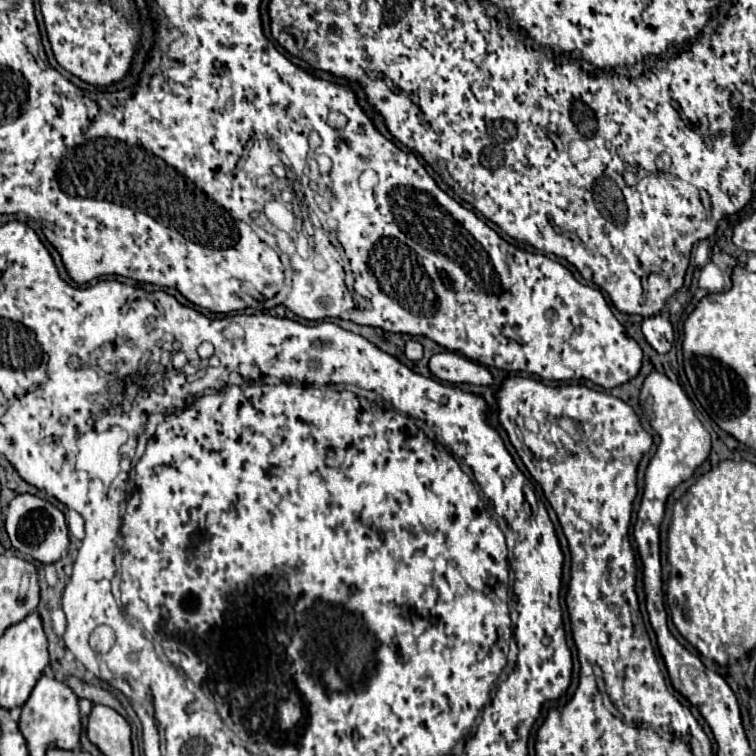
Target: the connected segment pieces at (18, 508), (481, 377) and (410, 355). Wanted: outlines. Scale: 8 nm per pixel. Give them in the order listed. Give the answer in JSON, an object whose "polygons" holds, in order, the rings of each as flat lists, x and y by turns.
{"polygons":[[[18,494,10,502,8,516,6,516,6,532,8,532,12,546,18,552,22,552,24,556,30,556,42,564,52,564,52,562,60,560,70,544,64,514,48,500,40,500,38,496,32,496,32,494]],[[454,352,432,356,430,370,436,378,452,384,492,384,492,374,486,366,480,366]],[[408,340,408,342,406,342,406,348,404,348,404,354,406,354,406,358,412,360,412,362,422,360,422,356,424,356,422,344,420,344,418,340]]]}

